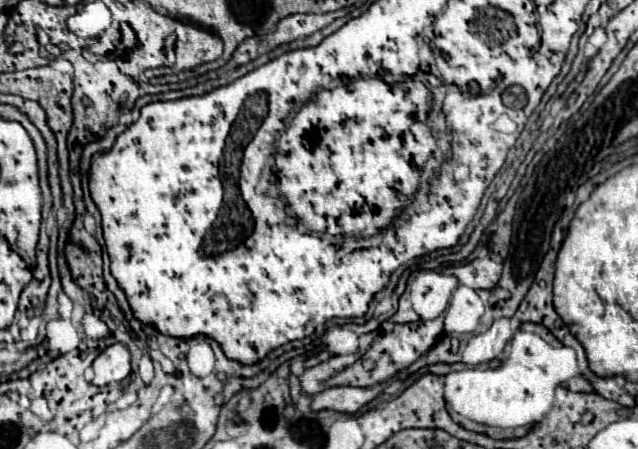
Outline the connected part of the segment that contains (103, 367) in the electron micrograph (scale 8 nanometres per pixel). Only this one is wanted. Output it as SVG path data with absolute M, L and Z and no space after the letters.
M112 344L108 346L92 364L94 368L94 380L96 386L108 386L110 382L122 382L130 376L130 350L124 344Z

